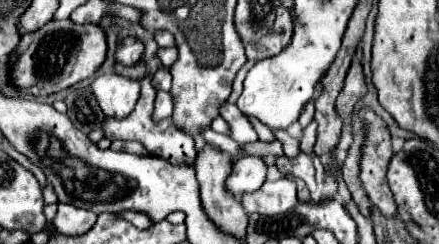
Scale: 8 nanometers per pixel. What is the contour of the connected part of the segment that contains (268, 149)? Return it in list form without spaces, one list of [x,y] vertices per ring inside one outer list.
[[[258,140],[254,143],[245,145],[243,150],[246,155],[263,156],[268,158],[281,156],[284,154],[282,143],[278,140],[270,143],[265,143]]]

